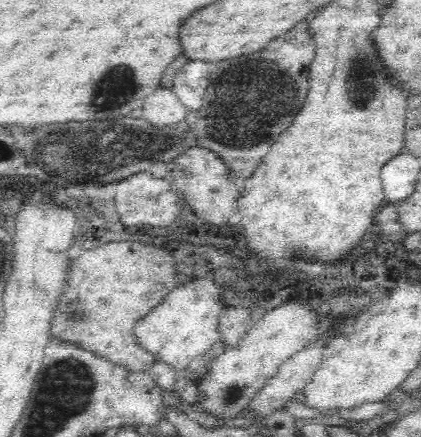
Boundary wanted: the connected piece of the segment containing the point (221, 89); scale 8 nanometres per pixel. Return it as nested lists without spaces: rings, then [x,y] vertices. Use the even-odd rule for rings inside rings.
[[[303,20],[303,22],[295,24],[287,34],[271,40],[267,44],[267,48],[263,52],[259,52],[259,56],[245,54],[239,60],[227,58],[215,66],[215,72],[211,72],[209,86],[202,100],[202,107],[197,112],[195,129],[197,146],[213,152],[215,158],[224,162],[227,176],[235,178],[233,182],[236,182],[240,192],[244,182],[251,178],[251,175],[261,164],[263,157],[271,150],[271,144],[275,144],[275,140],[281,136],[281,132],[287,126],[291,126],[293,118],[299,114],[299,110],[307,98],[311,63],[317,54],[310,28],[309,20]]]

